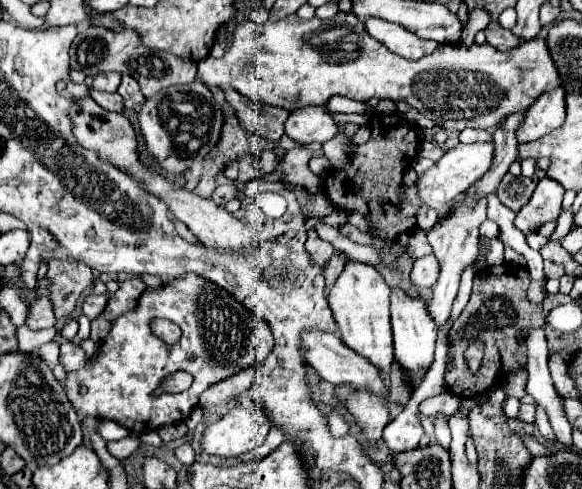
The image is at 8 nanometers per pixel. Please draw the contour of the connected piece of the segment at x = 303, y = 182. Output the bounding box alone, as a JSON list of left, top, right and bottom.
[262,148,323,194]

